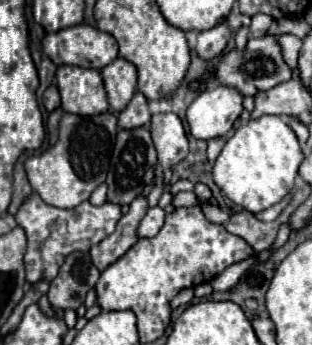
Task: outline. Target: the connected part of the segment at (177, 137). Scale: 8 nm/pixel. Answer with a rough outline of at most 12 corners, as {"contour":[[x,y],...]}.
{"contour":[[152,114],[150,134],[158,150],[154,188],[148,206],[164,192],[164,170],[188,154],[182,120]]}

